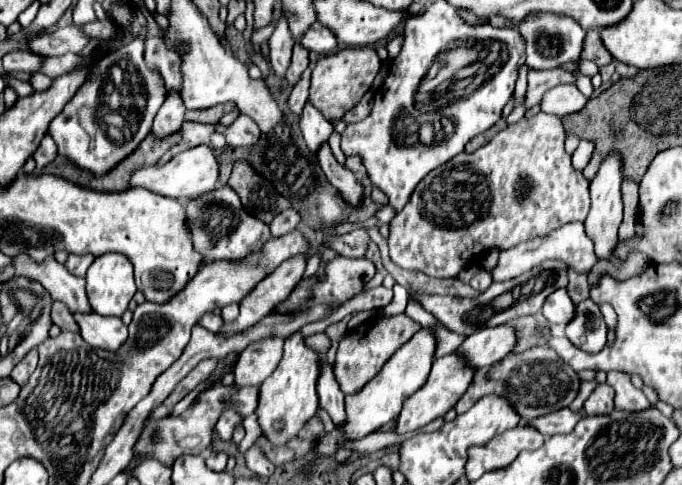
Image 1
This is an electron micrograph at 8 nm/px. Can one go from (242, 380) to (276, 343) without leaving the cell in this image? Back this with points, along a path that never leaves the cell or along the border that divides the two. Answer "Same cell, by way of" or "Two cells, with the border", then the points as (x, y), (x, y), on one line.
Same cell, by way of (260, 365)

